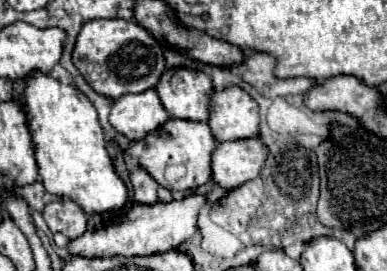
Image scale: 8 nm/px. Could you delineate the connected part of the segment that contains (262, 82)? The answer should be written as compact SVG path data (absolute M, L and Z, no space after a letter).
M246 50L244 66L246 66L246 70L242 72L242 78L248 84L252 84L266 98L304 94L318 84L314 78L308 78L308 76L300 76L300 78L278 78L278 76L274 76L276 58L270 54L254 52L254 50Z

